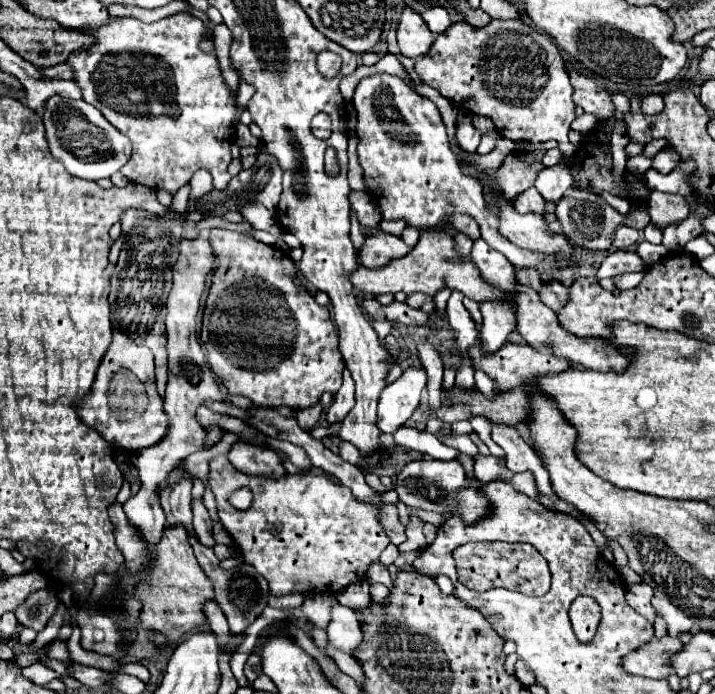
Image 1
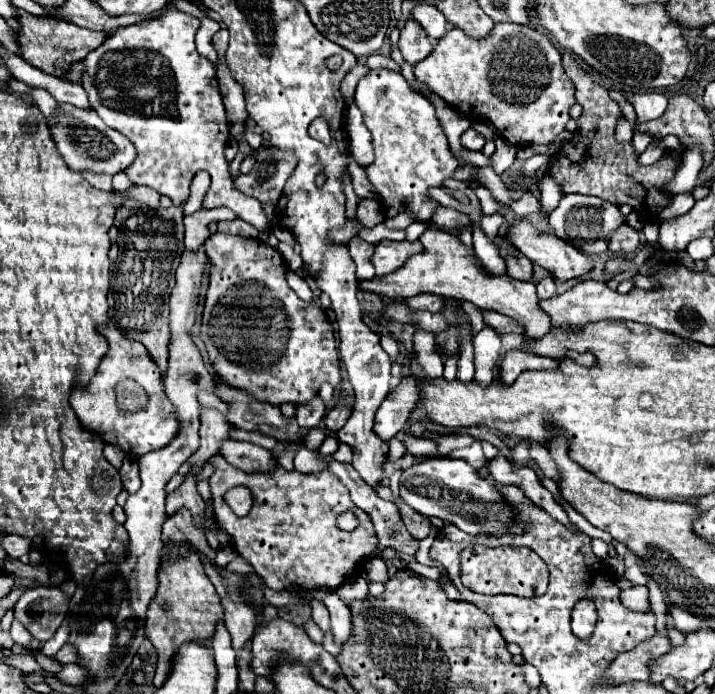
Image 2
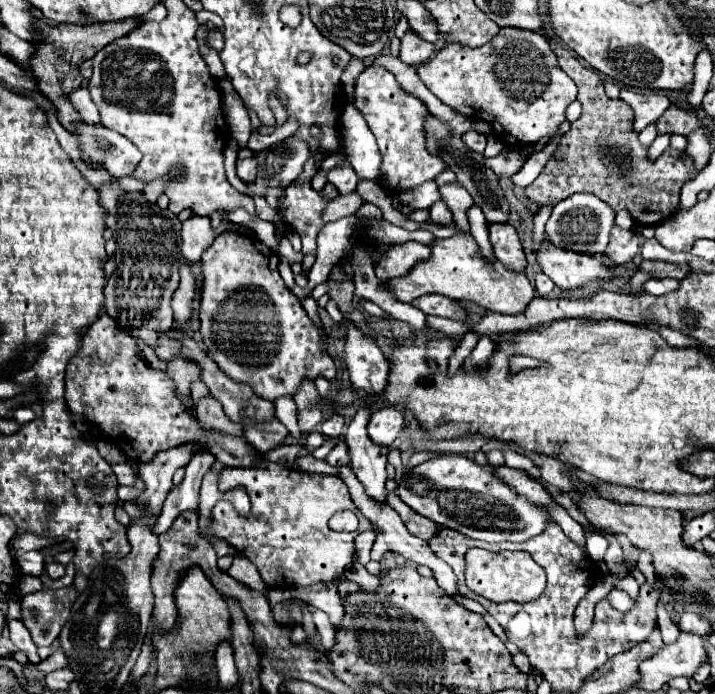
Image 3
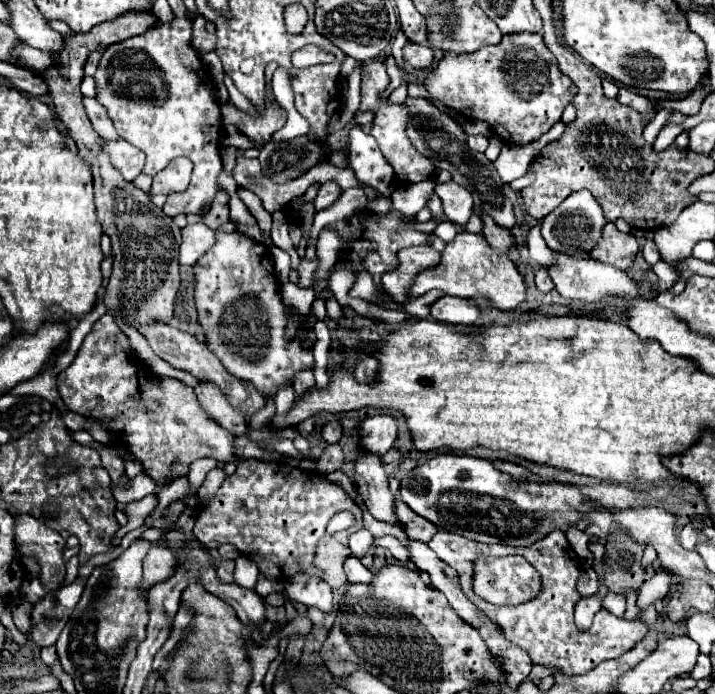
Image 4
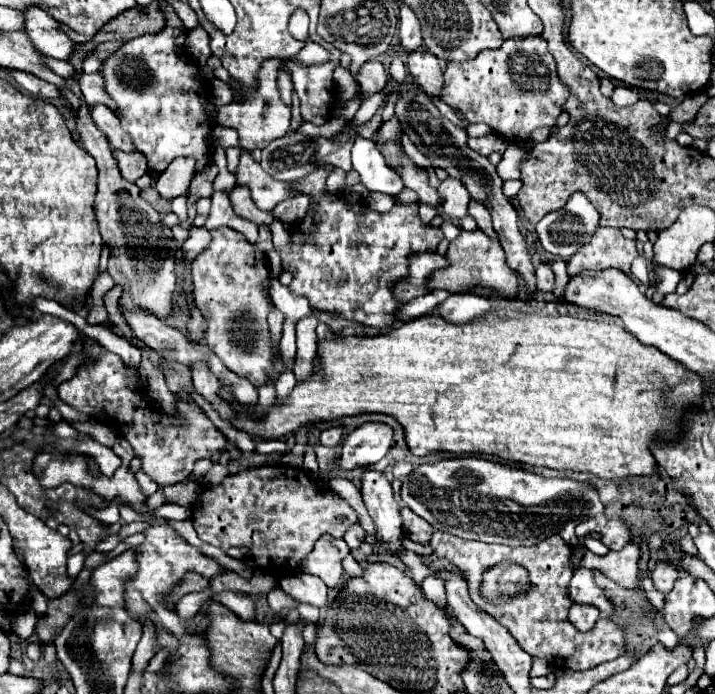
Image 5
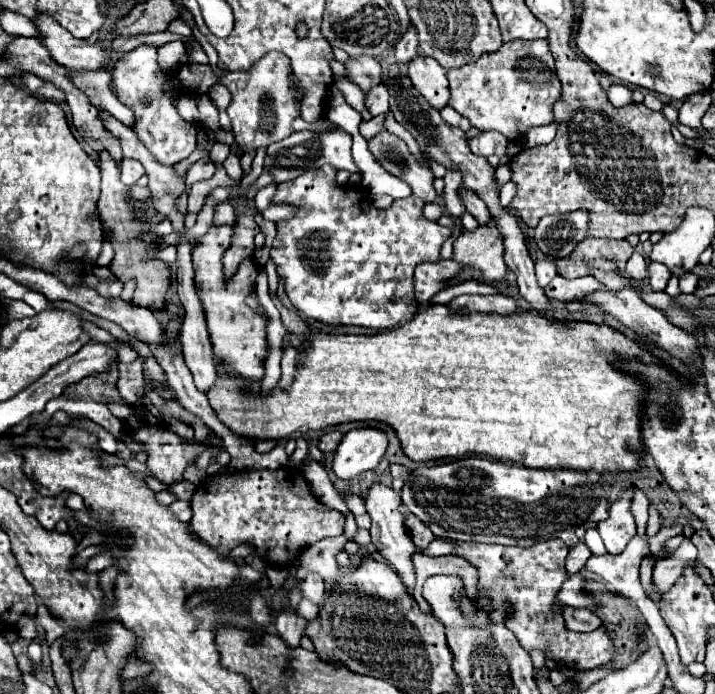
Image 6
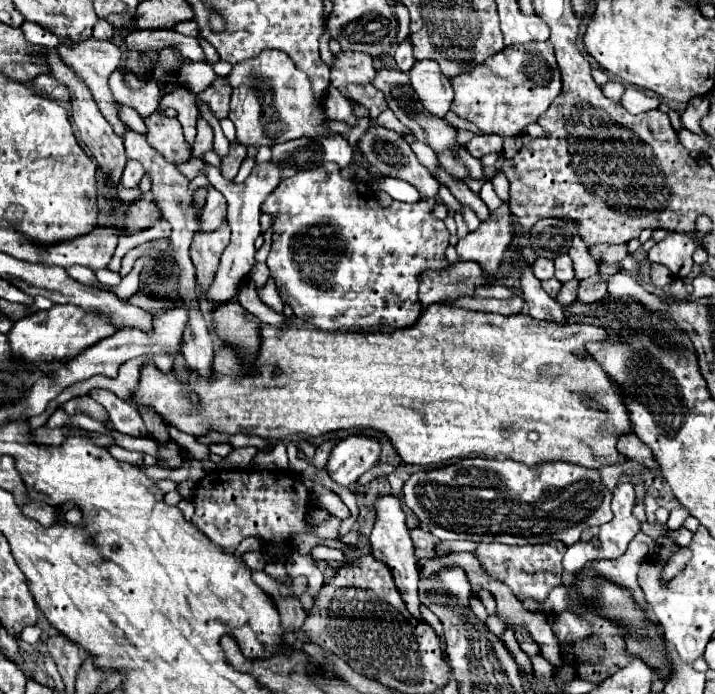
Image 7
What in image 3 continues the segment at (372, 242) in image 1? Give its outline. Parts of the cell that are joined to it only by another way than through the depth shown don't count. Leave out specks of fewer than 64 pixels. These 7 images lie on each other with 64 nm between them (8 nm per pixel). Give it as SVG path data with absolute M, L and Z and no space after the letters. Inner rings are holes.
M406 242L406 244L392 244L388 248L388 256L376 264L376 276L378 280L390 280L396 276L404 276L410 272L410 268L418 262L430 256L430 248L420 242Z

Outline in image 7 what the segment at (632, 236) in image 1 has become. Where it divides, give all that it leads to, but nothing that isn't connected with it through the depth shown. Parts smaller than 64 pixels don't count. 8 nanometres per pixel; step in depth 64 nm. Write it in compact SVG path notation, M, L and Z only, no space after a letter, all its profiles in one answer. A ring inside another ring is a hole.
M594 244L588 248L588 252L596 262L622 264L622 260L628 256L628 246L626 244ZM568 254L558 256L558 258L554 260L554 264L556 264L556 278L558 278L560 282L568 282L568 280L576 278L576 270L574 270L572 258L570 258Z

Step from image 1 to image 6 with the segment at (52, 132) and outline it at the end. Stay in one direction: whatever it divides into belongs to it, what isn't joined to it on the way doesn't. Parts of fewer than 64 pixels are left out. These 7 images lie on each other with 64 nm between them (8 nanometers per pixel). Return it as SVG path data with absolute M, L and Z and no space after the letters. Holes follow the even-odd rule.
M122 158L120 160L120 170L122 170L122 182L126 186L134 186L140 176L144 176L144 166L138 160L132 158Z

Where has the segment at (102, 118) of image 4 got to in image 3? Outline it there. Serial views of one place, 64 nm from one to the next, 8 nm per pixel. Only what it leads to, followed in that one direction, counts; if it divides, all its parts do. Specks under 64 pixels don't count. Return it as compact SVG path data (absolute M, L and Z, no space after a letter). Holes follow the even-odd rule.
M78 88L76 92L72 92L72 96L68 98L72 100L72 104L76 104L76 110L80 112L80 116L92 124L98 124L100 122L100 116L98 116L98 108L94 106L92 98L90 98L90 92L86 88Z

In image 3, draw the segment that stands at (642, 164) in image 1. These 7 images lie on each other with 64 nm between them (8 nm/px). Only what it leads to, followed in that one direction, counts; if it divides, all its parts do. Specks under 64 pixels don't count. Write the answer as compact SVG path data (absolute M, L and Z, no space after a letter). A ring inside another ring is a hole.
M664 134L664 136L658 136L650 148L648 148L648 160L656 160L666 148L668 148L668 142L670 142L670 134Z

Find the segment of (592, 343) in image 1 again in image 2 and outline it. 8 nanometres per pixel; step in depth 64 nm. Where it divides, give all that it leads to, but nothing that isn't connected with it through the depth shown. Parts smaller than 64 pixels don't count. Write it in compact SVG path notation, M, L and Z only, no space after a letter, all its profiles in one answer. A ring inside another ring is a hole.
M428 228L420 236L420 242L424 250L418 252L416 256L410 256L404 268L396 268L396 272L390 272L388 276L374 276L372 280L360 280L358 286L362 290L370 290L390 298L410 298L410 296L428 292L428 294L438 294L454 300L468 300L468 302L474 302L478 308L494 310L520 320L520 324L524 324L526 340L540 340L552 330L552 322L548 320L548 314L540 312L534 284L520 282L510 276L494 278L486 274L480 262L476 260L474 250L466 248L454 234L446 230ZM566 352L566 358L574 360L580 366L588 366L588 368L596 366L596 358L590 356L590 352Z

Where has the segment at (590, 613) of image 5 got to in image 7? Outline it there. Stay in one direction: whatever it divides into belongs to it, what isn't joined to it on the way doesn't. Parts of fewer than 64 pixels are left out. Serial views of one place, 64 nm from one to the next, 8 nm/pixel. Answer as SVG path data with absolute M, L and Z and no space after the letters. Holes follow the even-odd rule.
M564 610L554 618L552 630L560 642L574 642L592 634L592 622L588 622L584 616L576 612Z

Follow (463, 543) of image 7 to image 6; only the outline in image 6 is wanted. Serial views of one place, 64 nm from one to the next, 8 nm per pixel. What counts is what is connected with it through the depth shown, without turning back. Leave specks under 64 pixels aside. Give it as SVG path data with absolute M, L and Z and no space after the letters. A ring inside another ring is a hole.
M434 540L430 543L428 548L423 551L423 554L438 557L443 555L449 555L454 552L454 545L448 542L440 542L438 540Z

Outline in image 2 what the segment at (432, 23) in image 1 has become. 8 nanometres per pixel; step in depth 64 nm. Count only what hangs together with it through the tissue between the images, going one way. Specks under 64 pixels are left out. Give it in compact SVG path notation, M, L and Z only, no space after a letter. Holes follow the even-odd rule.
M416 6L412 10L412 18L420 22L420 26L432 40L442 38L448 32L448 22L444 20L444 14L436 6Z

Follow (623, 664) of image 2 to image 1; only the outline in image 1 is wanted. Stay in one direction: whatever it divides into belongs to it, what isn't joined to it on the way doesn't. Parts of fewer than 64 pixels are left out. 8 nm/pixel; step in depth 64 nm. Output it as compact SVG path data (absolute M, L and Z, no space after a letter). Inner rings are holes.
M678 637L652 638L648 644L640 646L636 652L624 658L624 670L646 678L668 678L676 672L668 668L668 660L683 647Z

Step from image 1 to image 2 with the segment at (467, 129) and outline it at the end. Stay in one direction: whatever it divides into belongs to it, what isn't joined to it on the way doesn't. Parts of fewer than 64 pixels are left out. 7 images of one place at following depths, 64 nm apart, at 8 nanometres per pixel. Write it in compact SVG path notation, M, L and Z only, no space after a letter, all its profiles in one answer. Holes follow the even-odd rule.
M468 128L468 130L462 134L462 146L468 148L468 150L482 150L484 142L486 142L484 136L478 134L478 132L474 132L472 128Z

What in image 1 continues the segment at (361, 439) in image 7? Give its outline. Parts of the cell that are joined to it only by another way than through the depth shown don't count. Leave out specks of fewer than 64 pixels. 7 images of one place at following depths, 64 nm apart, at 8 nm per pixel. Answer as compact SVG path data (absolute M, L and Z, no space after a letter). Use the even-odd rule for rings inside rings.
M410 366L404 374L388 384L378 400L378 428L382 432L394 432L398 426L414 414L420 404L422 390L426 388L426 370L422 366Z

